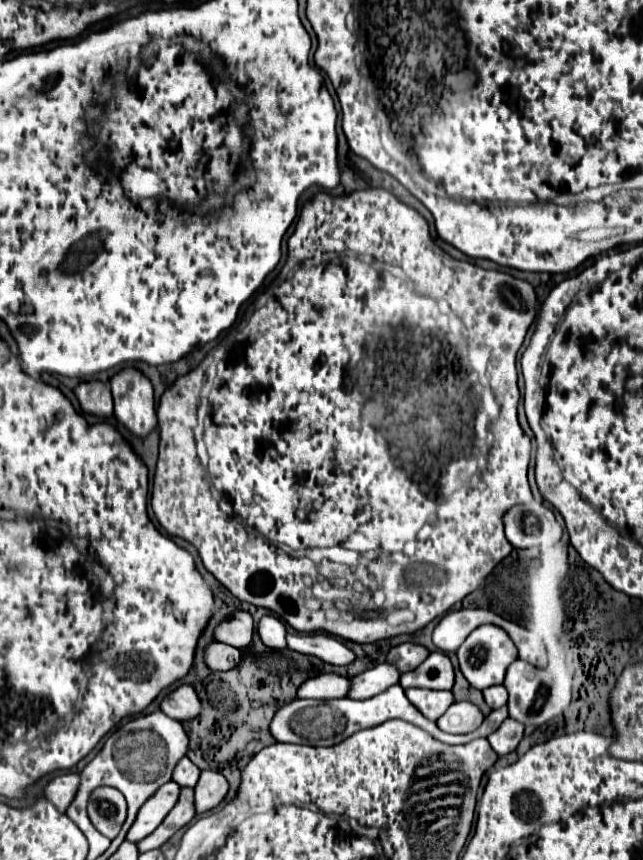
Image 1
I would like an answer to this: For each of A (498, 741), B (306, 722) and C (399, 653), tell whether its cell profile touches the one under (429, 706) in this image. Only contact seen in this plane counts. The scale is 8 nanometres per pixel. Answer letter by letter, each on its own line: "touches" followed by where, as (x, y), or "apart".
A: apart
B: touches (417, 709)
C: apart

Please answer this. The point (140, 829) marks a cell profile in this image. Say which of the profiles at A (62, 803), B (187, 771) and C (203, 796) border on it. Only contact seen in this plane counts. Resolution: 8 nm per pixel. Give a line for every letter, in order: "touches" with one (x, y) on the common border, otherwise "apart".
A: apart
B: touches (176, 782)
C: apart

